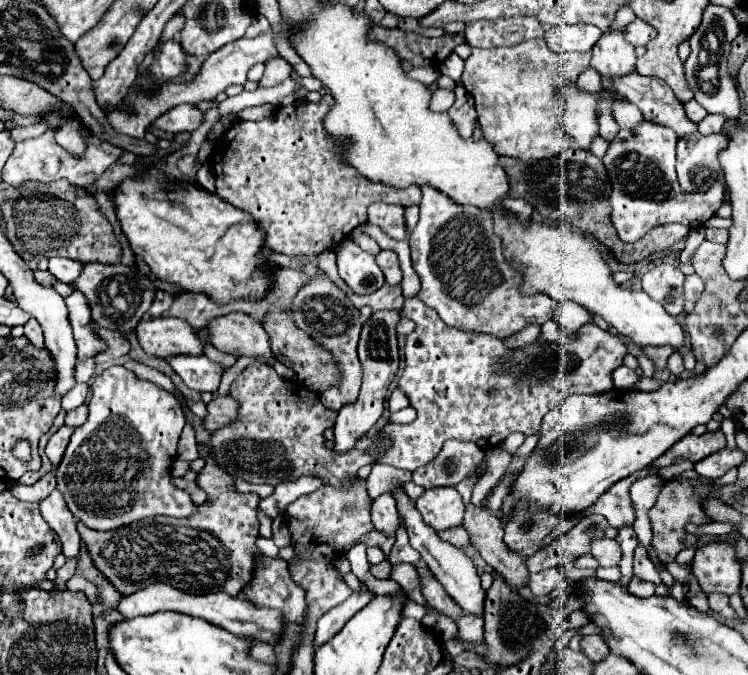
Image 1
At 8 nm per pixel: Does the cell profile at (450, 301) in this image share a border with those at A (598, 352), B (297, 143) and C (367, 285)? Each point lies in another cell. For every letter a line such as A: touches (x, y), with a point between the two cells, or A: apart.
A: touches (455, 326)
B: touches (421, 196)
C: apart

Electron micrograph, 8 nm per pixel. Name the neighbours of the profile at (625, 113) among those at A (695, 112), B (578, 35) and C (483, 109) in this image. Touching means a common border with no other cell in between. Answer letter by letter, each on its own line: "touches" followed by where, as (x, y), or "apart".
A: apart
B: apart
C: apart

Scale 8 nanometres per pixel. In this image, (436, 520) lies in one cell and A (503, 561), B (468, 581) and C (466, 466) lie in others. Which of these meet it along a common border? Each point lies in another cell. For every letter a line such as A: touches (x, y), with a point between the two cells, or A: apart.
A: touches (463, 515)
B: touches (422, 518)
C: touches (440, 486)

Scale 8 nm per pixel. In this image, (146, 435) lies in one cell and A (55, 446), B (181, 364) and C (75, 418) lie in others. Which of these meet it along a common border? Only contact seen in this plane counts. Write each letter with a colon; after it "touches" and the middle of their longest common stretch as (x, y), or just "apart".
A: touches (65, 449)
B: apart
C: touches (85, 419)

